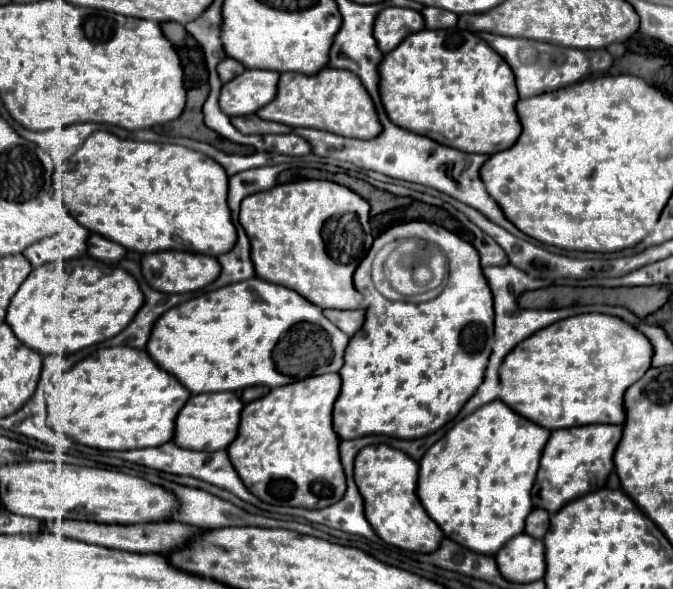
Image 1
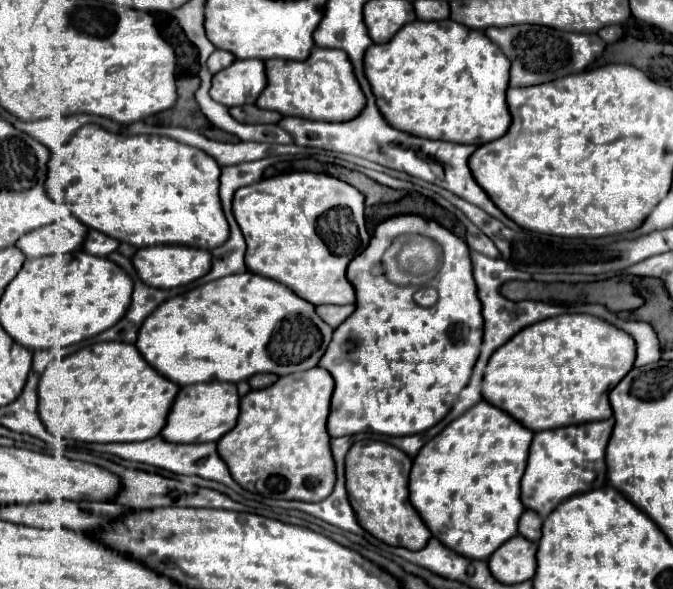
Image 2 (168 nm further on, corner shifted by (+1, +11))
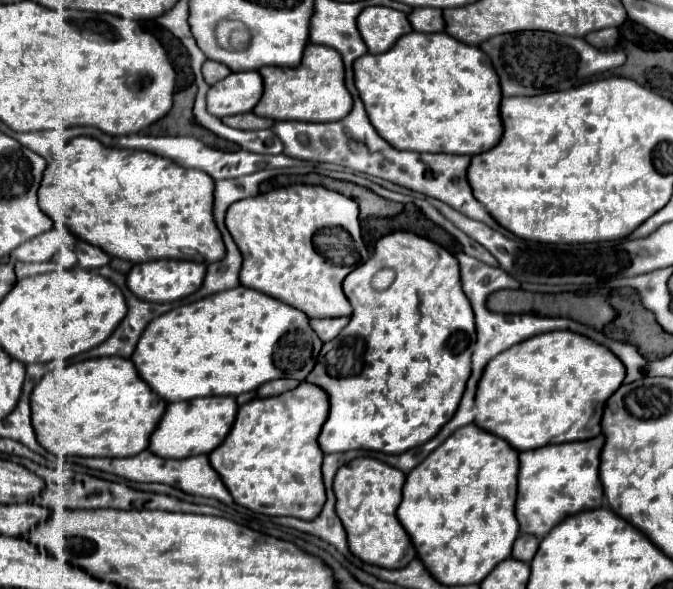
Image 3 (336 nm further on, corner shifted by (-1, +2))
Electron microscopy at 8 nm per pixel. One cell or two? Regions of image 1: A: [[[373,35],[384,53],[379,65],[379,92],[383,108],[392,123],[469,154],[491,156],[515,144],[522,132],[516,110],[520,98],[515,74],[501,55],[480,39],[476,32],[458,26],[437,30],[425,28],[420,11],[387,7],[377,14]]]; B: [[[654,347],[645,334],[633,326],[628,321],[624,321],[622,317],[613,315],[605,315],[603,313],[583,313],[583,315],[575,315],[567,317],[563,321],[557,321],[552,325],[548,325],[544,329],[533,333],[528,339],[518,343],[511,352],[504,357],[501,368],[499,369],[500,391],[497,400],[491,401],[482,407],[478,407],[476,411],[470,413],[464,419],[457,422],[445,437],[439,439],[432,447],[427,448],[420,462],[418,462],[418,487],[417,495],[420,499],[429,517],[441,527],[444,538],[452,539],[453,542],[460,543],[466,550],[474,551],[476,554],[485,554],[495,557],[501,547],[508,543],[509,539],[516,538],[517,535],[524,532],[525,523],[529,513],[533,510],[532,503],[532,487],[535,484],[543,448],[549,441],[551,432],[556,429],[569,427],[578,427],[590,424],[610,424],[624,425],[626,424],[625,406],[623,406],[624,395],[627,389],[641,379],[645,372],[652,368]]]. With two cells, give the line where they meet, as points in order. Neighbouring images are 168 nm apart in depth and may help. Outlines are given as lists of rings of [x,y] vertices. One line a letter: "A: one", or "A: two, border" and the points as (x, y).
A: two, border (425, 28), (412, 32), (384, 54)
B: two, border (498, 399), (524, 416), (550, 432)

